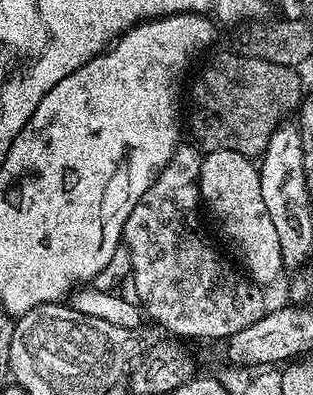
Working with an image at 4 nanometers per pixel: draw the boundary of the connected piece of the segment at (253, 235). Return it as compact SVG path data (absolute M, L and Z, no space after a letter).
M218 150L209 152L200 162L200 199L203 207L216 215L220 223L220 232L232 243L234 251L240 255L243 271L261 286L269 286L285 271L282 262L282 246L278 242L278 229L274 227L274 218L270 218L270 210L262 199L262 182L260 169L249 157L238 154L234 150Z

